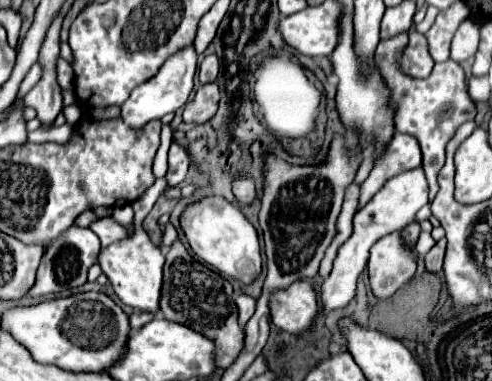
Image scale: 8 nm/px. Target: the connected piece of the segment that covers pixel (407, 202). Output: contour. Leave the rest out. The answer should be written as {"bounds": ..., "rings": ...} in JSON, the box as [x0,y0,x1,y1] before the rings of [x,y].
{"bounds":[319,169,429,313],"rings":[[[409,169],[409,173],[399,173],[399,177],[391,177],[391,181],[387,181],[383,185],[383,189],[379,193],[375,193],[375,197],[355,215],[353,233],[341,245],[341,249],[337,253],[337,259],[333,263],[333,269],[331,269],[329,277],[323,281],[323,285],[321,285],[319,299],[321,299],[321,307],[323,307],[325,313],[345,307],[355,297],[357,279],[359,279],[359,275],[363,273],[363,269],[367,265],[371,245],[375,241],[379,241],[383,235],[401,231],[403,227],[413,223],[415,213],[423,205],[427,205],[427,201],[429,201],[427,195],[429,195],[429,187],[427,187],[427,179],[425,179],[423,169]]]}

